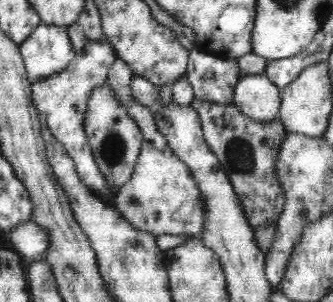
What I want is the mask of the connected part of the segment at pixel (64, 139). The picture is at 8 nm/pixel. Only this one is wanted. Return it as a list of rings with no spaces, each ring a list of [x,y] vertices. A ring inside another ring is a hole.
[[[89,40],[83,46],[83,50],[76,53],[75,58],[65,70],[31,84],[32,101],[38,114],[43,119],[45,126],[53,133],[53,137],[63,143],[67,154],[76,163],[77,173],[79,173],[82,183],[97,195],[105,194],[105,196],[115,195],[118,190],[115,185],[107,183],[107,179],[99,170],[99,165],[95,163],[95,157],[93,157],[84,131],[84,117],[87,112],[87,101],[90,99],[93,89],[106,82],[106,76],[115,59],[114,48],[109,42]]]

